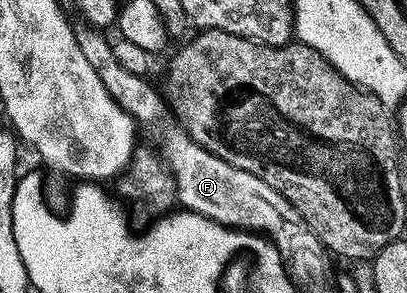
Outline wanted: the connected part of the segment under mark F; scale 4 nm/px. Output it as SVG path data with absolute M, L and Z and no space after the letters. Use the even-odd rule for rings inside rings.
M81 25L76 28L76 32L77 44L79 49L83 49L83 57L87 57L91 69L99 73L107 93L111 93L114 101L135 120L142 132L145 130L149 134L148 142L160 152L169 166L177 186L177 202L184 210L222 223L225 227L235 227L238 231L264 233L269 242L277 246L288 266L295 269L315 272L330 264L330 256L309 227L300 221L294 222L294 227L289 227L289 219L296 220L298 214L278 191L271 189L271 185L267 185L265 181L259 181L255 173L247 173L247 169L227 165L227 161L215 157L215 153L211 153L206 147L200 147L177 122L164 94L158 88L156 91L148 83L148 78L127 73L127 69L119 65L112 42L108 38L105 40L98 28ZM162 119L168 123L157 126Z

